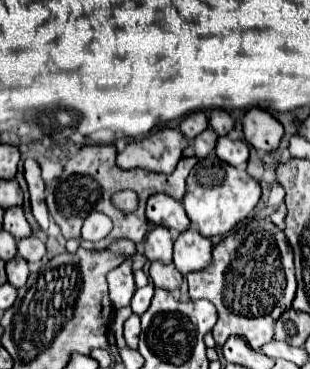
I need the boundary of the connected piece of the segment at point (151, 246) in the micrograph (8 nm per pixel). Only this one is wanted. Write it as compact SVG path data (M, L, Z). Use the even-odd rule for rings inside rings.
M154 227L144 239L144 255L148 261L172 261L172 233L166 227Z

